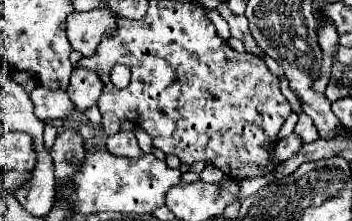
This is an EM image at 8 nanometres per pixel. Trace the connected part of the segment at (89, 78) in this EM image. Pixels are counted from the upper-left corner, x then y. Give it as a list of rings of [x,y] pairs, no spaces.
[[[74,68],[68,86],[68,96],[74,102],[76,110],[86,112],[90,106],[96,106],[98,98],[102,96],[102,90],[104,82],[96,72],[86,68]]]

